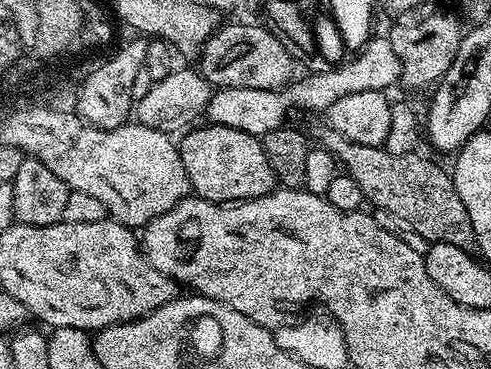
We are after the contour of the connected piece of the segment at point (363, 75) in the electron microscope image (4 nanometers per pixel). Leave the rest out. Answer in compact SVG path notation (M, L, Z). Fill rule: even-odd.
M371 37L370 41L353 56L347 57L341 64L317 72L307 73L303 82L291 81L281 90L261 90L260 88L218 88L211 93L210 102L206 105L204 118L207 123L228 128L240 128L240 132L248 132L261 136L276 128L287 125L290 113L298 110L318 110L325 112L329 106L336 104L340 96L352 96L352 92L368 92L369 90L389 91L393 82L402 77L402 65L392 52L389 37Z

